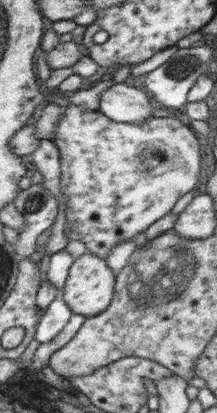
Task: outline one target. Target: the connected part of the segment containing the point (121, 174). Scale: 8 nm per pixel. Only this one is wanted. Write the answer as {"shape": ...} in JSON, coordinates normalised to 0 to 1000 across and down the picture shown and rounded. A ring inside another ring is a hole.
{"shape":[[[332,249],[295,252],[290,271],[253,298],[249,322],[240,322],[235,341],[276,368],[276,441],[281,465],[304,482],[300,504],[300,538],[313,542],[341,542],[332,554],[295,554],[290,567],[313,586],[350,581],[350,586],[378,586],[392,596],[401,613],[447,617],[461,627],[488,627],[498,615],[525,600],[525,596],[558,591],[581,581],[618,581],[627,567],[645,567],[664,552],[687,552],[700,538],[719,538],[724,530],[747,528],[765,513],[783,513],[783,504],[802,499],[802,489],[857,470],[866,460],[894,455],[903,436],[912,436],[912,416],[922,416],[922,368],[912,368],[912,339],[894,334],[894,324],[820,291],[797,286],[687,286],[664,291],[650,300],[599,300],[571,295],[521,295],[516,288],[488,286],[456,266],[415,266],[415,262],[369,262]]]}

